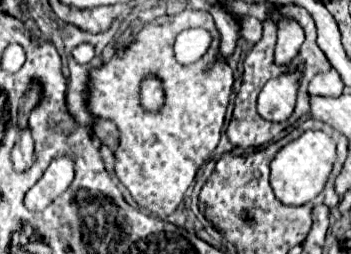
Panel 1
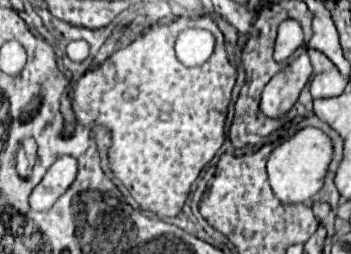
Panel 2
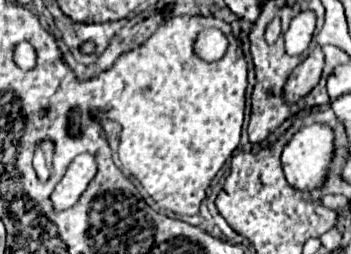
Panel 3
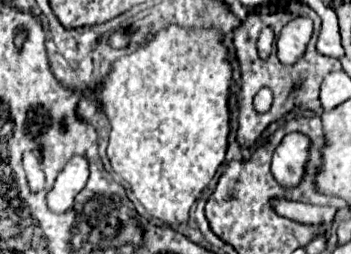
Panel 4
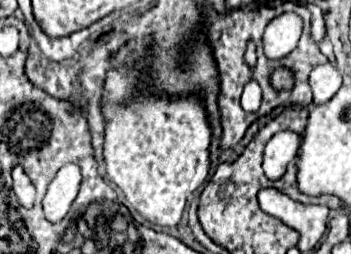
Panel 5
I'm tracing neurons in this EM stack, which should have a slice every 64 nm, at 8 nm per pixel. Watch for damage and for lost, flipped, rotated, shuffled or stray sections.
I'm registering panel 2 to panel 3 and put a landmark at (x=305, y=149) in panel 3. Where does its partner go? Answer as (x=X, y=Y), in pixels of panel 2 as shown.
(x=290, y=153)

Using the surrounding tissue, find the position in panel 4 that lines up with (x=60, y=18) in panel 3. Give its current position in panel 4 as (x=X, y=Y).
(x=54, y=20)

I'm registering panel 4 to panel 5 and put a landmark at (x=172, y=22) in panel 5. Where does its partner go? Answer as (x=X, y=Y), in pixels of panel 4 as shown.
(x=186, y=20)

